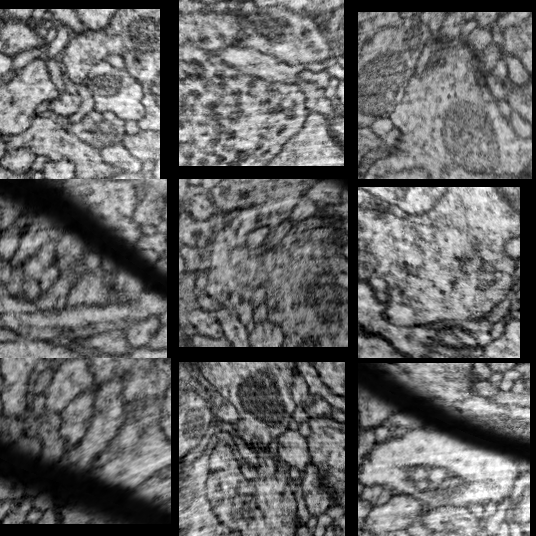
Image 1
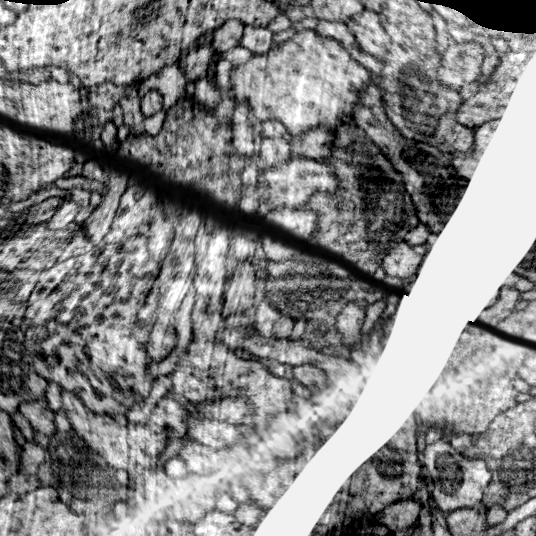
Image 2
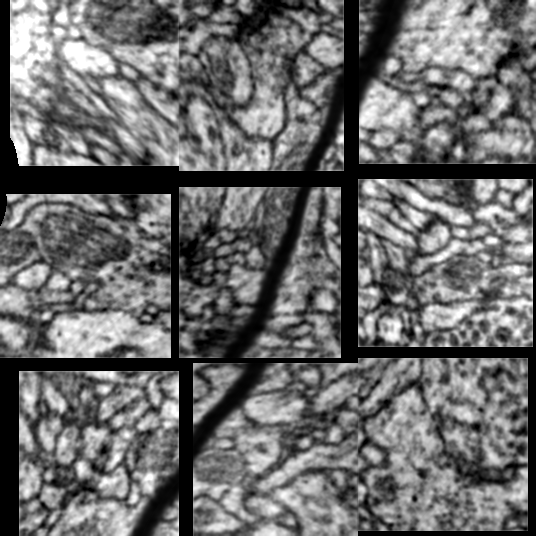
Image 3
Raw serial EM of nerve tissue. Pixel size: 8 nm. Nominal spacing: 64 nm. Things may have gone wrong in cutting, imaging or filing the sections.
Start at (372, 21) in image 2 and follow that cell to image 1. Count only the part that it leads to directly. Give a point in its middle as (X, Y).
(76, 420)

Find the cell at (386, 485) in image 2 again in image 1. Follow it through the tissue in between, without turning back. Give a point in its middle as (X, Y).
(10, 108)

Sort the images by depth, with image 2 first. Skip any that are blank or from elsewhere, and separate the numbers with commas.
2, 3, 1

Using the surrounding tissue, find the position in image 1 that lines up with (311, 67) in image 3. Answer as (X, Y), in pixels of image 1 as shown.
(77, 407)

